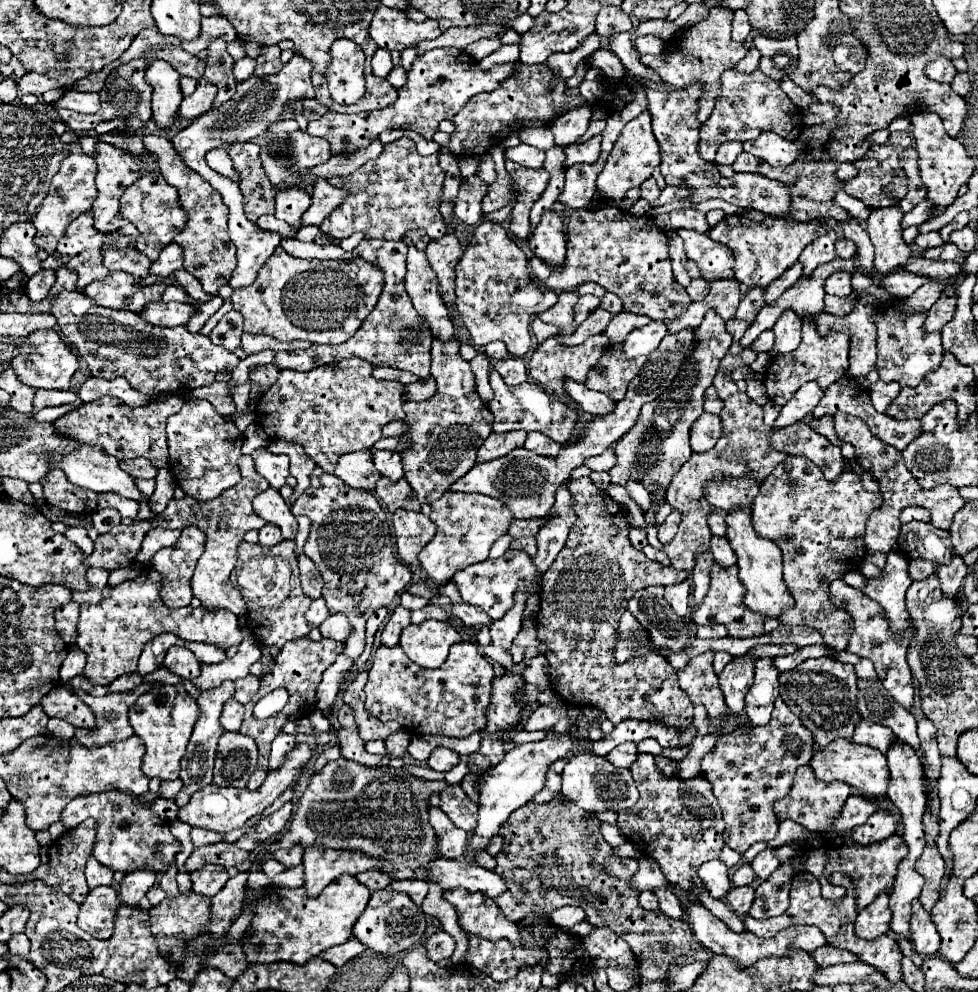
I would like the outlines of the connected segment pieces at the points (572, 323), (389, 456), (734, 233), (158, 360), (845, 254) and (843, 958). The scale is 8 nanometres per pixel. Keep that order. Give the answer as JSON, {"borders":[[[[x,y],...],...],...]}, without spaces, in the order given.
{"borders":[[[[562,292],[556,306],[548,312],[540,312],[538,316],[546,322],[546,324],[552,324],[556,326],[560,332],[558,336],[572,336],[578,328],[576,320],[574,320],[574,304],[578,300],[578,294],[576,292]]],[[[374,450],[374,464],[376,464],[376,470],[390,478],[392,482],[400,480],[404,476],[402,472],[402,464],[400,464],[400,456],[396,456],[396,452],[390,452],[390,450]]],[[[726,216],[710,230],[710,238],[726,244],[734,254],[734,278],[748,286],[766,288],[770,282],[780,278],[792,264],[796,264],[802,250],[818,236],[834,230],[840,222],[834,218],[814,218],[810,222],[798,222],[790,218],[764,218],[762,222],[752,222],[746,216]]],[[[62,292],[52,306],[52,314],[68,344],[86,360],[92,376],[104,380],[124,376],[140,392],[180,395],[196,386],[212,384],[218,372],[232,372],[240,362],[234,352],[216,346],[200,332],[192,334],[186,326],[154,326],[136,312],[100,308],[82,292]]],[[[840,238],[840,240],[836,242],[836,254],[838,254],[838,258],[842,258],[842,260],[850,260],[850,258],[854,258],[854,252],[856,252],[856,248],[852,248],[850,240]]],[[[824,946],[824,948],[818,948],[812,958],[820,964],[820,966],[834,966],[834,964],[848,964],[848,962],[858,962],[860,958],[848,950],[840,950],[840,948],[834,948],[834,946]]]]}

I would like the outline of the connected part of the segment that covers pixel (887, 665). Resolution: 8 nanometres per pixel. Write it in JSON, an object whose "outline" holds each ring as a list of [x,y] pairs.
{"outline":[[[844,580],[832,582],[830,596],[832,596],[832,602],[836,602],[836,606],[840,606],[846,612],[852,614],[854,624],[856,624],[856,632],[852,634],[852,640],[850,640],[846,650],[852,652],[852,654],[858,654],[860,658],[872,660],[884,688],[892,694],[892,698],[898,704],[902,704],[904,708],[910,708],[912,702],[914,702],[914,678],[912,678],[910,666],[906,662],[906,650],[908,650],[908,646],[910,646],[910,642],[916,634],[914,622],[910,622],[910,626],[900,634],[892,632],[890,630],[890,620],[886,618],[884,608],[880,604],[876,604],[872,598],[868,598],[864,592],[848,586]]]}

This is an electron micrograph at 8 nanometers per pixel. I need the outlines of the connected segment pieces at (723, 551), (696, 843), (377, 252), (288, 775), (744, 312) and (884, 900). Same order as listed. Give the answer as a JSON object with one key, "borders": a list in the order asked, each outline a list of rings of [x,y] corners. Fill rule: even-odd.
{"borders":[[[[714,536],[712,542],[710,542],[710,552],[714,556],[714,562],[720,566],[720,568],[730,568],[736,564],[736,554],[732,552],[730,544],[726,538],[718,538]]],[[[638,754],[636,762],[630,766],[630,772],[638,784],[640,800],[632,808],[618,812],[618,828],[628,840],[638,844],[646,856],[650,854],[660,864],[670,882],[686,888],[692,900],[696,900],[696,892],[692,892],[690,882],[692,876],[696,876],[700,864],[718,858],[724,848],[724,820],[712,794],[712,784],[698,776],[690,780],[662,776],[656,770],[652,754]]],[[[284,238],[282,248],[298,258],[320,258],[320,260],[354,260],[356,256],[368,260],[372,266],[380,268],[384,272],[384,288],[378,298],[376,308],[368,314],[364,324],[356,330],[356,334],[346,340],[340,346],[322,346],[312,344],[308,350],[294,350],[294,352],[278,352],[274,358],[274,364],[284,370],[298,370],[308,372],[320,364],[338,362],[344,358],[364,358],[372,366],[394,366],[406,372],[412,372],[420,378],[420,382],[428,380],[430,376],[430,346],[432,346],[432,334],[428,328],[424,328],[424,322],[416,316],[416,310],[412,308],[412,302],[408,300],[408,294],[404,290],[404,264],[408,248],[402,240],[390,242],[390,240],[362,240],[352,252],[344,252],[340,246],[332,244],[316,244],[316,242],[298,242],[292,238]]],[[[306,744],[294,746],[294,750],[290,752],[288,760],[276,770],[276,772],[268,772],[264,784],[256,790],[250,792],[248,788],[240,790],[240,788],[216,788],[216,786],[206,786],[202,790],[198,790],[190,802],[178,810],[178,820],[186,822],[190,826],[198,826],[198,828],[206,828],[206,830],[214,830],[214,832],[228,832],[234,828],[242,828],[244,822],[256,814],[260,814],[264,808],[268,808],[290,784],[294,784],[300,776],[300,768],[310,760],[312,752]]],[[[752,288],[752,292],[748,294],[748,298],[744,298],[738,306],[736,318],[750,322],[752,318],[756,318],[756,312],[760,312],[760,308],[764,306],[764,300],[760,300],[760,292],[762,288]]],[[[882,892],[866,910],[862,910],[854,922],[854,934],[862,940],[874,940],[890,930],[892,910],[888,906],[888,892]]]]}

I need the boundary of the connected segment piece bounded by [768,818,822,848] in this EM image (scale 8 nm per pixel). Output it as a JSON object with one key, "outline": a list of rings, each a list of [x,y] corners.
{"outline":[[[790,818],[780,820],[780,830],[778,830],[776,838],[774,838],[772,842],[768,842],[768,846],[770,846],[770,848],[778,848],[780,844],[790,844],[790,842],[796,842],[796,840],[812,840],[812,846],[814,846],[814,848],[822,846],[820,840],[816,840],[804,826],[792,822]]]}

